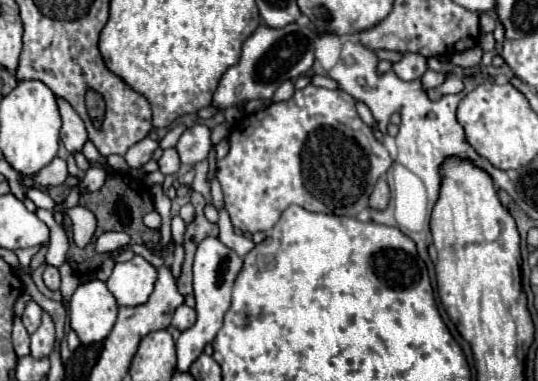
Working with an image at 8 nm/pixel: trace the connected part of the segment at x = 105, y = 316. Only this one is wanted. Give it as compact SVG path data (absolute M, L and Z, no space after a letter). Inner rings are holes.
M88 280L76 288L70 300L70 326L82 344L102 342L118 314L118 304L102 280Z

